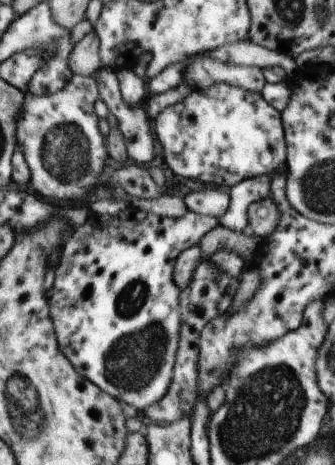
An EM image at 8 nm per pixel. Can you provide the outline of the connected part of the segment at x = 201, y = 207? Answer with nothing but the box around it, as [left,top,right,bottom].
[182,187,229,218]

